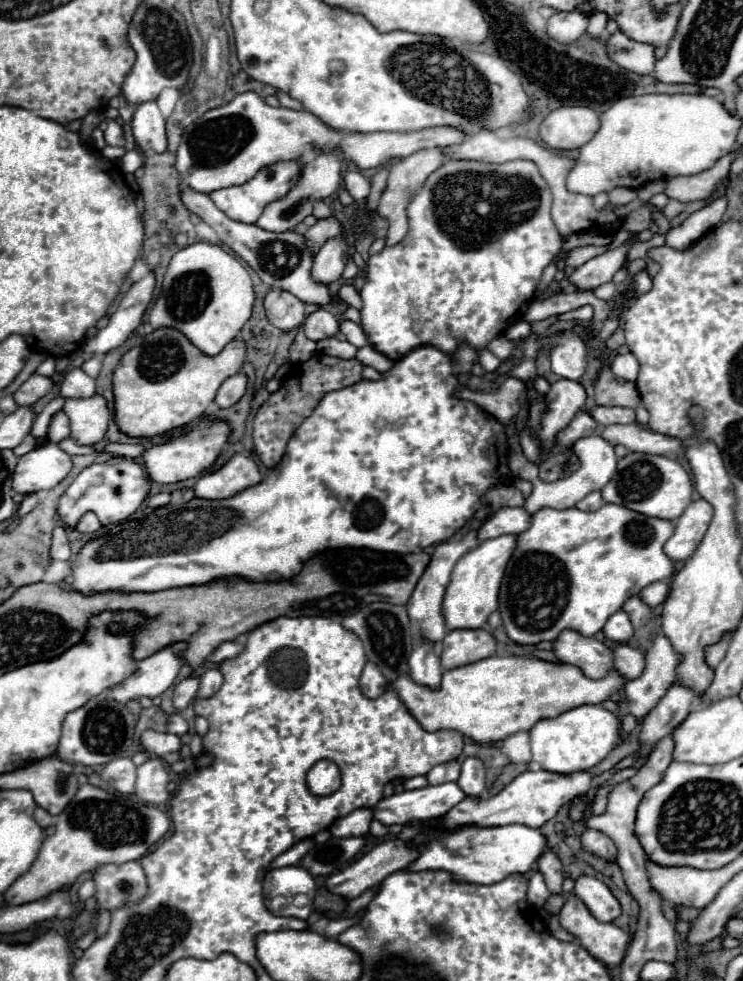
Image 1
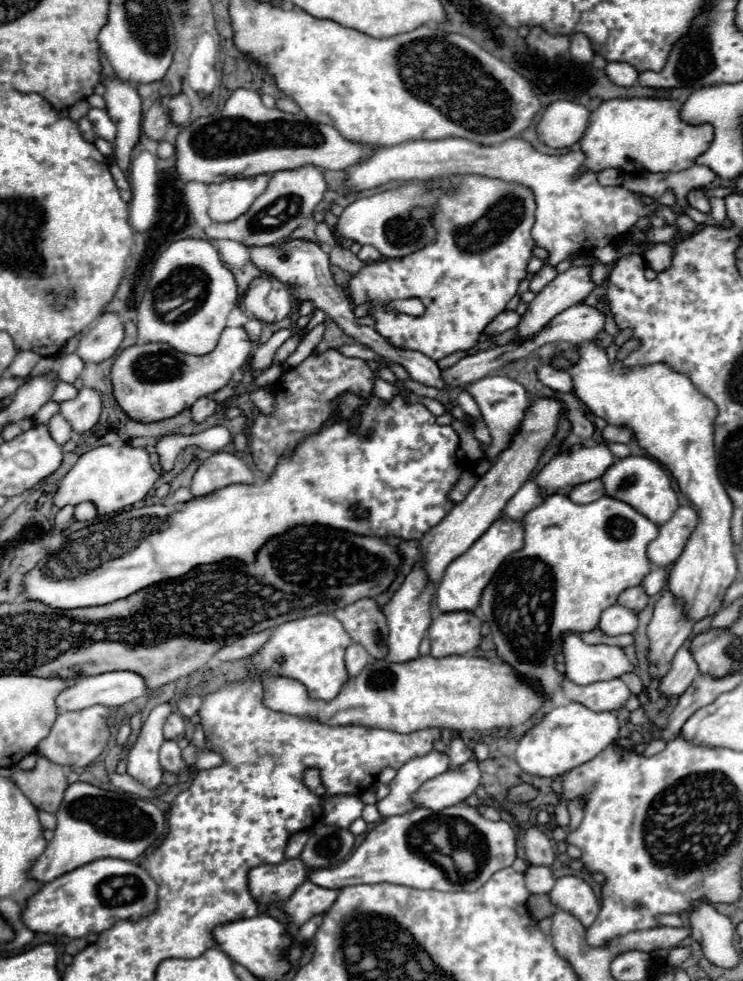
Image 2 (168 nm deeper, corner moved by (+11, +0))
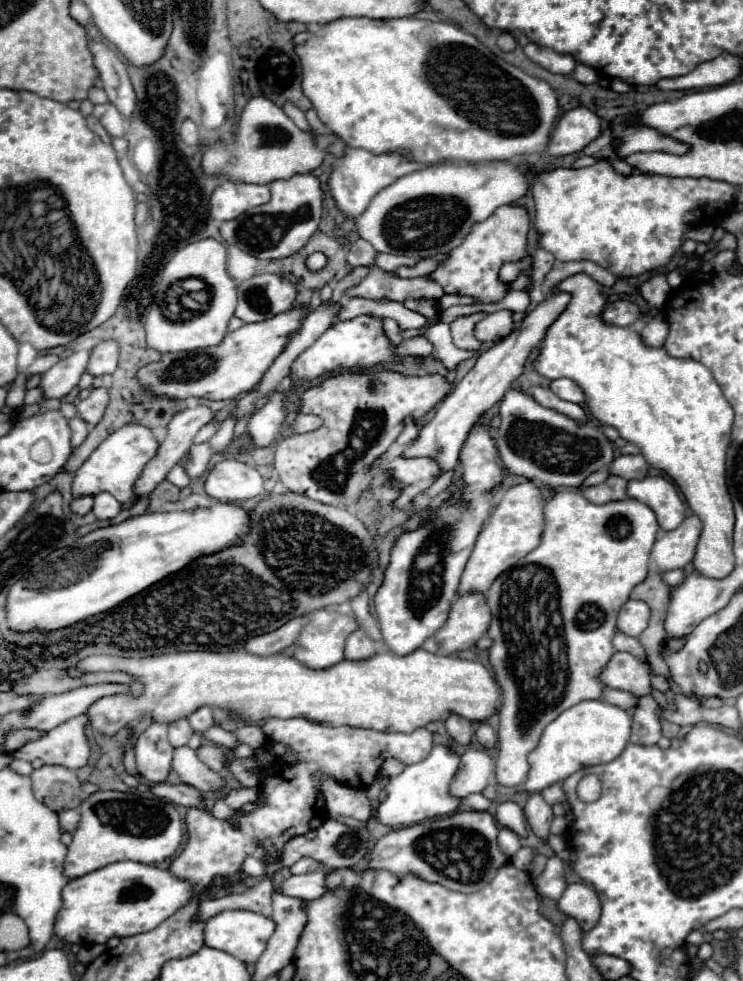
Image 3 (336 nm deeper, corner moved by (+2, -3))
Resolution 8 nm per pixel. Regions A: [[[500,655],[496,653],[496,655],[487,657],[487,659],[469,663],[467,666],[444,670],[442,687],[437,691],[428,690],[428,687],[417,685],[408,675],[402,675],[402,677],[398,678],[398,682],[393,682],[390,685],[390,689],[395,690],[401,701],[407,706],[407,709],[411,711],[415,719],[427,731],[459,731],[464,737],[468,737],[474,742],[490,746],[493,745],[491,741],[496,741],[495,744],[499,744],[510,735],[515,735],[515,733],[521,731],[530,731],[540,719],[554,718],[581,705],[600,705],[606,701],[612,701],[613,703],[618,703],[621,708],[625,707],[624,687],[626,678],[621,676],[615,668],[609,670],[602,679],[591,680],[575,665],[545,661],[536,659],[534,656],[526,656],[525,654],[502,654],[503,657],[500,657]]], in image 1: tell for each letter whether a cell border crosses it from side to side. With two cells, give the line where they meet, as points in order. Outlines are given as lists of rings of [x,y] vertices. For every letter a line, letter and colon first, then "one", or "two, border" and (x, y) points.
A: one

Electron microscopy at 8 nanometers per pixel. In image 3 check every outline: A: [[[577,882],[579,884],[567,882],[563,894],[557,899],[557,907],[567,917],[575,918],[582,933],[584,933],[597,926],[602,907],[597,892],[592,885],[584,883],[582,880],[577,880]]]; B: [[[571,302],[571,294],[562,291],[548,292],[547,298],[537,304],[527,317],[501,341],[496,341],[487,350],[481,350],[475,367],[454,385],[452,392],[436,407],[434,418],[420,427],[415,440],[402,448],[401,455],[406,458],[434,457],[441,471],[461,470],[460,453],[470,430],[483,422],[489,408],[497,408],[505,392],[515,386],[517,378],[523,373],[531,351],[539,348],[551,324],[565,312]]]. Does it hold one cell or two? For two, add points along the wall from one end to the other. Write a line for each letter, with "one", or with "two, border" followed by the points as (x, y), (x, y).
A: one
B: one

